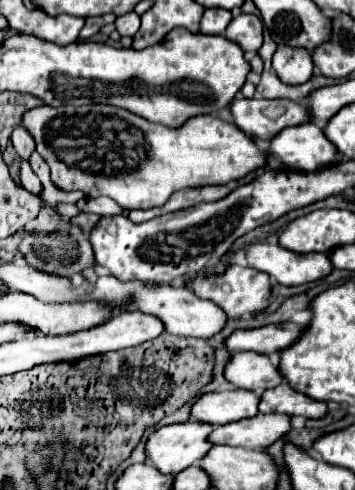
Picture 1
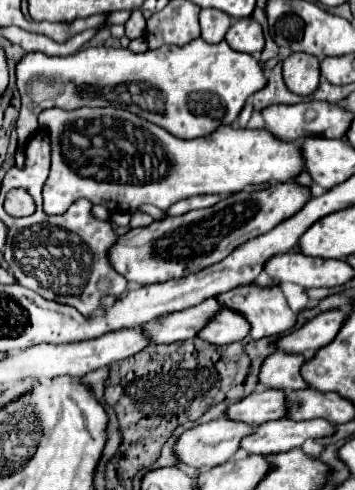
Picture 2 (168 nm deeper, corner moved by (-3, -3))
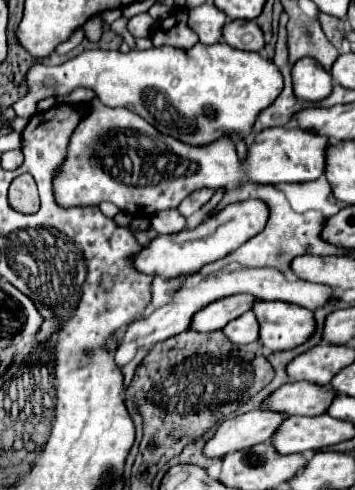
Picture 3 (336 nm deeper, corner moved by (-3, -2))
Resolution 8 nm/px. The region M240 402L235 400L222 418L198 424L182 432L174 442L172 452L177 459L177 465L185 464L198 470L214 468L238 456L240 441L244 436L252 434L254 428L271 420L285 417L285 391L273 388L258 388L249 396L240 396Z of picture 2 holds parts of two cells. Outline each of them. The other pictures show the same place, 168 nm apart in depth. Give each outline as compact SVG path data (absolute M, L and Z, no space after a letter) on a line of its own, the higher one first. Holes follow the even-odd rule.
M258 388L249 396L240 396L225 412L225 418L244 422L252 429L271 420L285 417L285 391Z
M225 417L218 418L182 432L174 442L172 452L177 459L177 465L185 464L198 470L214 468L238 456L240 441L243 440L244 436L252 434L252 431L251 426L244 424L244 422L235 422Z

